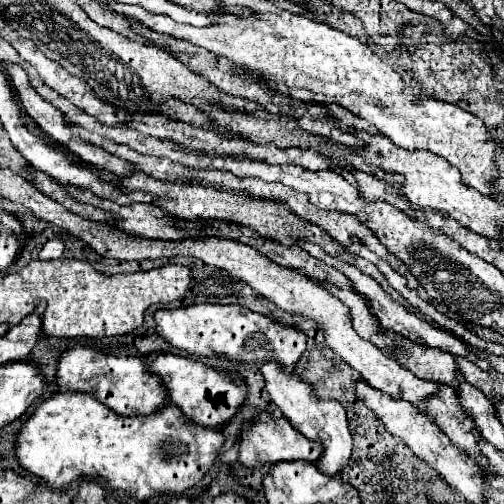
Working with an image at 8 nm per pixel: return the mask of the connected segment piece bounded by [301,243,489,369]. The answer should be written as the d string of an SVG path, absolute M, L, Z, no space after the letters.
M303 243L301 245L307 253L311 253L313 257L317 257L319 261L325 261L327 265L331 265L331 267L335 267L335 269L339 269L347 279L351 279L351 283L355 285L355 289L359 291L359 293L363 293L365 297L367 297L367 303L369 303L369 307L373 309L373 313L379 317L379 323L381 325L385 325L387 329L393 329L393 331L397 331L397 333L401 333L403 337L409 337L411 341L419 341L419 343L425 343L425 345L429 345L429 347L437 347L437 349L441 349L441 351L447 351L447 353L451 353L451 355L461 355L461 357L465 357L467 355L467 359L469 361L473 361L473 363L477 363L481 369L489 369L489 363L487 361L481 361L481 359L477 359L473 353L469 353L467 351L467 347L455 337L455 335L451 335L451 333L447 333L447 331L443 331L443 329L435 329L435 327L431 327L427 321L423 321L423 319L419 319L419 317L415 317L413 313L409 313L403 305L399 305L399 303L395 303L381 287L379 287L379 283L377 281L373 281L369 275L365 275L365 273L361 273L357 267L353 267L353 265L349 265L349 263L345 263L345 261L339 261L339 259L333 259L331 255L327 255L319 245L311 245L311 243Z

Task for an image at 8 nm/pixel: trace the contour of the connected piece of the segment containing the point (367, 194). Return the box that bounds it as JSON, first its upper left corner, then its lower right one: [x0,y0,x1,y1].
[353,171,393,203]

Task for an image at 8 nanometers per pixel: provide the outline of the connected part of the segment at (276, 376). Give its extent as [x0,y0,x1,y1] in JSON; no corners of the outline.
[261,363,351,475]

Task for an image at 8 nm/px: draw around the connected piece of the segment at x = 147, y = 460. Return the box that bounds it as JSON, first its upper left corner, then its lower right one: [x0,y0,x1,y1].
[15,393,221,501]

